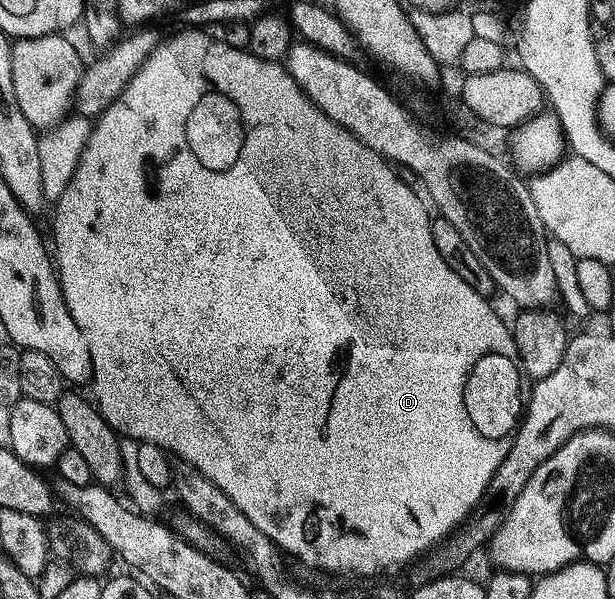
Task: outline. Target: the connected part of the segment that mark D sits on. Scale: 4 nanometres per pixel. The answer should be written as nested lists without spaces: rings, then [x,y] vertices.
[[[186,27],[182,31],[183,33],[178,33],[167,41],[165,38],[154,48],[140,71],[132,75],[128,87],[124,87],[120,96],[93,122],[91,137],[80,155],[75,174],[53,206],[52,260],[56,266],[58,282],[62,284],[64,303],[72,319],[76,319],[76,327],[80,327],[84,339],[88,339],[88,351],[92,351],[92,390],[94,389],[96,408],[114,428],[115,433],[125,435],[135,443],[147,441],[159,445],[160,448],[169,450],[175,458],[196,467],[196,471],[212,479],[212,483],[216,483],[216,487],[220,487],[220,491],[224,491],[224,495],[228,495],[228,499],[232,499],[232,503],[236,503],[236,507],[244,511],[247,519],[260,532],[268,535],[268,539],[283,554],[291,558],[299,557],[308,568],[323,569],[326,573],[355,573],[358,577],[374,577],[377,573],[390,573],[401,565],[409,566],[431,552],[439,543],[445,542],[473,514],[492,475],[496,475],[496,467],[500,467],[500,463],[504,463],[504,455],[508,455],[508,447],[514,440],[514,430],[524,416],[524,374],[518,362],[511,326],[507,322],[505,325],[494,314],[487,298],[472,291],[472,287],[468,287],[468,283],[464,283],[464,279],[460,279],[460,275],[456,275],[456,271],[452,271],[452,267],[448,267],[448,263],[440,259],[440,251],[436,251],[436,243],[432,243],[432,213],[427,202],[422,202],[414,194],[413,187],[404,178],[398,177],[399,170],[391,162],[372,151],[372,147],[360,143],[356,135],[337,125],[331,117],[324,115],[324,111],[320,111],[320,107],[316,107],[316,103],[312,103],[312,99],[304,95],[296,79],[292,79],[292,75],[279,62],[262,61],[255,53],[228,47],[228,43],[220,43],[218,38],[210,36],[209,32],[201,28]]]

